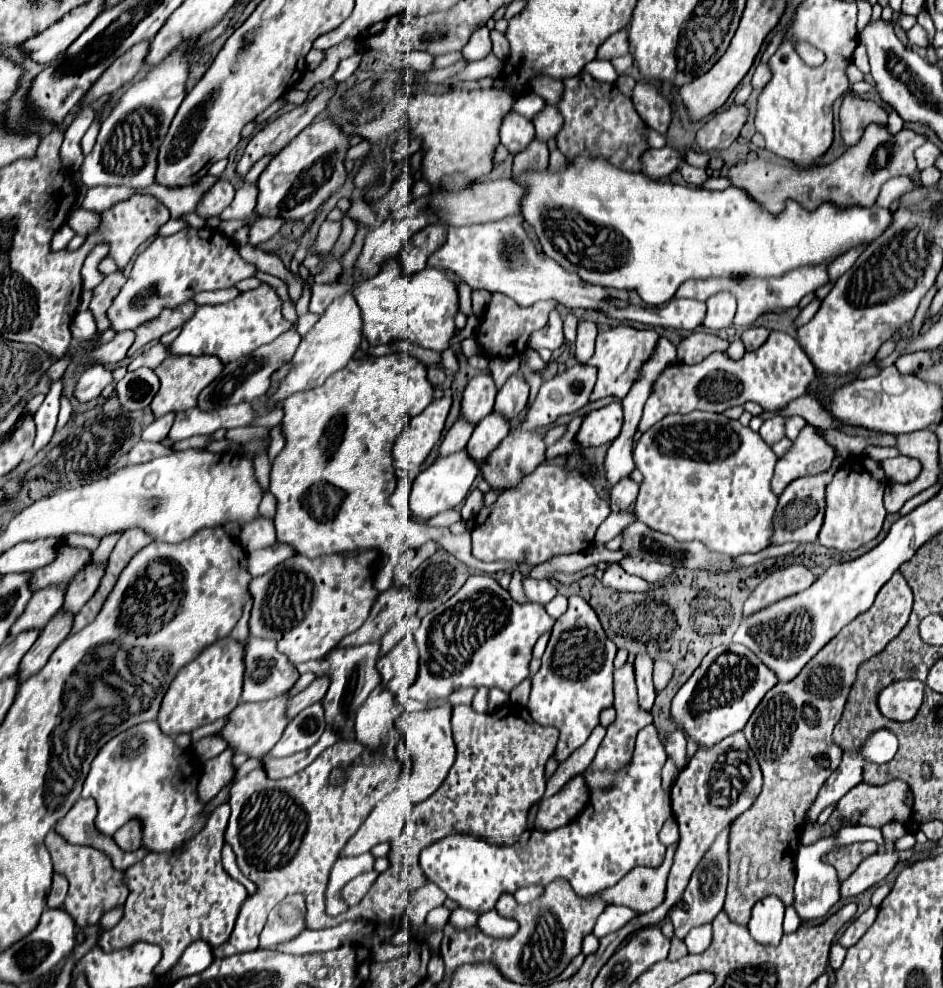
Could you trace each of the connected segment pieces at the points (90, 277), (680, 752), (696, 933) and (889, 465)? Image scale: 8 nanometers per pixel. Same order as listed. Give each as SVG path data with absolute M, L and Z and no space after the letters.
M97 243L89 251L89 255L87 255L87 259L85 259L81 269L83 291L91 291L101 283L103 275L97 271L97 265L103 259L103 255L107 255L107 253L109 253L109 245L107 243Z
M679 729L667 733L667 737L663 739L663 745L665 745L665 751L667 755L675 761L677 769L683 769L683 763L685 763L685 737Z
M705 923L705 925L693 927L693 929L687 933L685 945L687 945L689 953L701 953L701 951L705 951L705 949L711 945L711 937L713 937L711 923Z
M905 455L883 461L883 467L885 467L885 473L887 473L889 481L895 481L895 483L915 481L921 473L921 463L917 459L905 457Z

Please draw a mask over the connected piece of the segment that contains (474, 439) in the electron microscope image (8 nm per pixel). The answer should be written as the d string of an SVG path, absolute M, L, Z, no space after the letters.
M493 411L477 423L467 443L467 451L473 455L473 459L483 461L509 435L509 431L511 431L509 421L501 413Z

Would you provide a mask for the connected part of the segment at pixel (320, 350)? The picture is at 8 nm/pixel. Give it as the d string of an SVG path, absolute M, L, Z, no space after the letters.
M351 293L339 295L327 309L325 313L319 317L319 321L313 325L313 329L303 337L297 353L291 359L291 369L285 375L285 379L279 383L277 391L271 395L271 399L267 401L267 407L273 411L277 407L281 407L281 403L299 391L309 391L315 389L319 385L325 383L325 379L329 375L333 375L335 371L339 371L341 367L345 367L345 363L349 363L349 359L355 355L355 351L359 349L359 341L361 341L361 311L353 299Z

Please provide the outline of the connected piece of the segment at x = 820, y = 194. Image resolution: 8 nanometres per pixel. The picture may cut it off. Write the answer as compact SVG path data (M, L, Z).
M869 125L867 131L863 133L863 139L855 145L855 147L849 147L839 159L835 159L833 163L829 165L821 165L821 167L813 167L809 171L797 171L795 167L787 167L787 165L775 165L775 163L769 163L765 159L753 159L753 161L737 161L729 173L727 173L727 179L731 181L733 187L739 187L743 189L753 201L761 203L771 215L779 215L783 209L785 209L785 201L787 199L793 199L797 201L801 207L805 207L807 211L815 211L821 203L833 203L837 207L873 207L877 197L879 195L879 189L881 185L891 179L891 177L899 177L899 175L911 175L915 173L917 169L917 163L915 163L915 157L913 157L913 151L925 143L925 137L923 135L917 135L909 129L903 129L899 135L891 137L887 133L887 127L877 127L877 125Z

